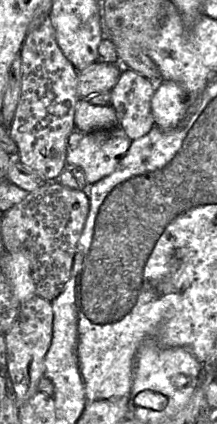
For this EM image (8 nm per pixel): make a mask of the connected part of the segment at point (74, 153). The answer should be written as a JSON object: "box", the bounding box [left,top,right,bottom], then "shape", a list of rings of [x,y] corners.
{"box":[66,126,131,185],"shape":[[[119,126],[94,132],[74,128],[67,139],[66,164],[81,168],[92,185],[117,168],[131,143]]]}

